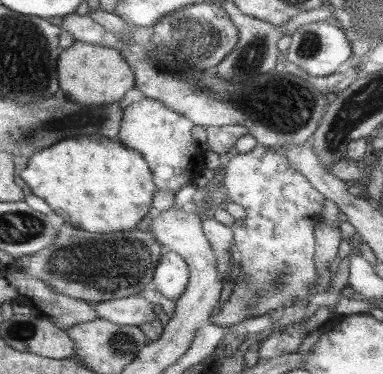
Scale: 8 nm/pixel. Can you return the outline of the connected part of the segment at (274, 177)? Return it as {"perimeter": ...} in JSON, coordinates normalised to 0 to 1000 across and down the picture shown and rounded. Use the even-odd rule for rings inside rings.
{"perimeter":[[[674,385],[648,409],[621,409],[587,444],[585,479],[577,492],[593,500],[595,537],[629,548],[642,561],[642,580],[619,588],[606,612],[614,618],[611,666],[627,682],[629,719],[621,754],[595,802],[564,826],[554,866],[598,877],[619,872],[653,848],[689,837],[728,840],[744,818],[762,816],[773,797],[809,805],[822,781],[815,757],[830,746],[825,725],[825,639],[820,602],[828,602],[843,570],[849,527],[804,481],[791,463],[762,444],[760,428],[731,401],[705,398]]]}

